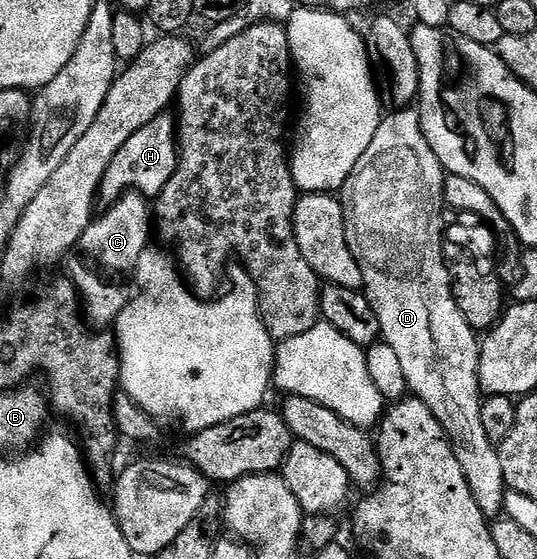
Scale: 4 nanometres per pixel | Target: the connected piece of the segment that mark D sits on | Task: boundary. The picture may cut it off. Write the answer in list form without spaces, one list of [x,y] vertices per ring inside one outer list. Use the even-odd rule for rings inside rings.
[[[381,122],[366,153],[362,153],[358,165],[354,165],[348,174],[347,181],[338,192],[344,210],[346,241],[356,252],[364,278],[363,294],[367,295],[378,317],[383,342],[394,349],[402,364],[408,391],[422,400],[434,417],[438,417],[442,429],[452,442],[454,457],[458,457],[458,465],[462,465],[462,473],[466,473],[466,485],[470,485],[474,501],[478,501],[485,516],[496,517],[501,514],[500,506],[504,503],[506,488],[497,444],[486,437],[486,428],[482,426],[482,392],[478,377],[480,339],[468,319],[462,317],[456,296],[452,294],[448,266],[444,260],[446,236],[444,219],[440,214],[446,211],[446,172],[438,157],[434,157],[423,134],[413,131],[403,131],[396,123]]]

